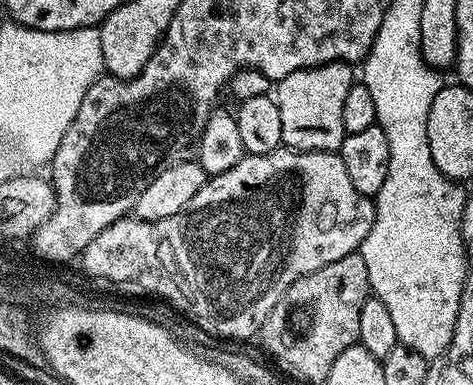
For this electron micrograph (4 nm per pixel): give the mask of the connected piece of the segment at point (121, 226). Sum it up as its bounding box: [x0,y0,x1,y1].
[81,148,375,339]

